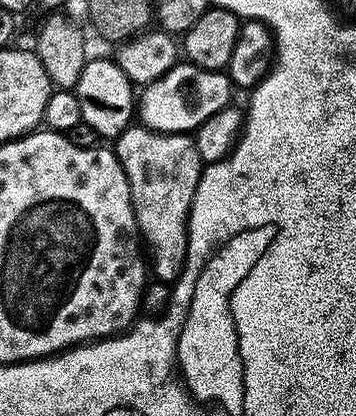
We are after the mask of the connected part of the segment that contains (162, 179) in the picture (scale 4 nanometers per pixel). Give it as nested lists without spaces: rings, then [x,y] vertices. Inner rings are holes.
[[[145,129],[140,138],[140,150],[128,150],[128,138],[117,138],[114,153],[128,174],[128,183],[132,185],[132,203],[136,213],[136,223],[140,225],[143,245],[150,251],[150,270],[167,284],[175,284],[184,270],[188,259],[188,217],[192,215],[194,196],[198,192],[200,175],[206,165],[199,156],[199,150],[191,137],[182,134],[160,134]]]

